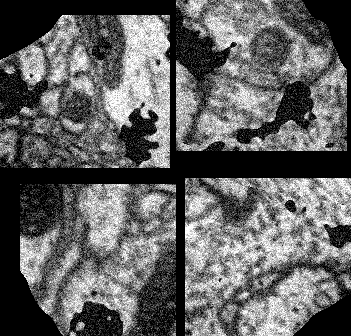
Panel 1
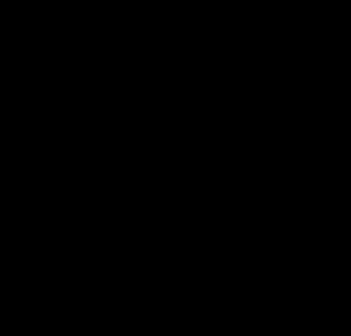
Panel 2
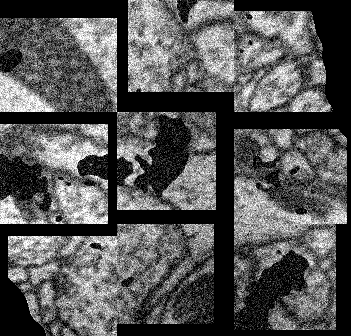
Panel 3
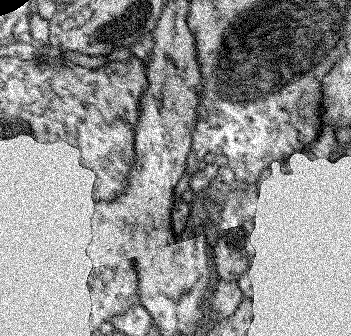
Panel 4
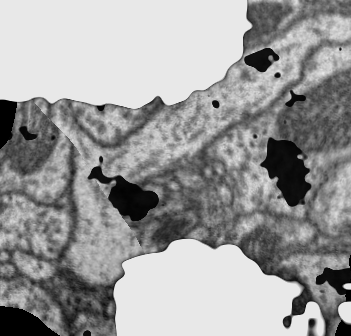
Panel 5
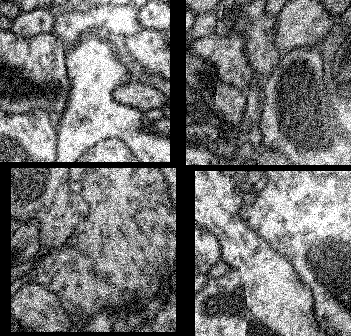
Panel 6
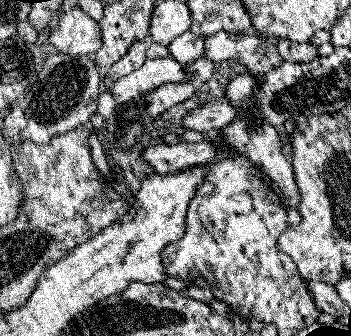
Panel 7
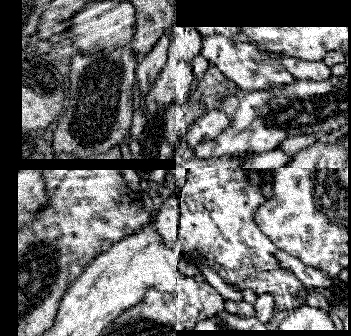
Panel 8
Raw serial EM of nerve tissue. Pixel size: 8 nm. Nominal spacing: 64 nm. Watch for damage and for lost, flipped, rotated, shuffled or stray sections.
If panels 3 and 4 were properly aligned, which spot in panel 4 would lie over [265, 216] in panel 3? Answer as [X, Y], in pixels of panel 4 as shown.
[175, 258]

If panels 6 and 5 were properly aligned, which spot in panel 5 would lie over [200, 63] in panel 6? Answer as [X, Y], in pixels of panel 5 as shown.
[163, 237]

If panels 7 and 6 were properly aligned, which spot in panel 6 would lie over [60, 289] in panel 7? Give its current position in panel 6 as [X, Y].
[298, 311]

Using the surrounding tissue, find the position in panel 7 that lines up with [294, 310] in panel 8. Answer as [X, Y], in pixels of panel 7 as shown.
[298, 334]

